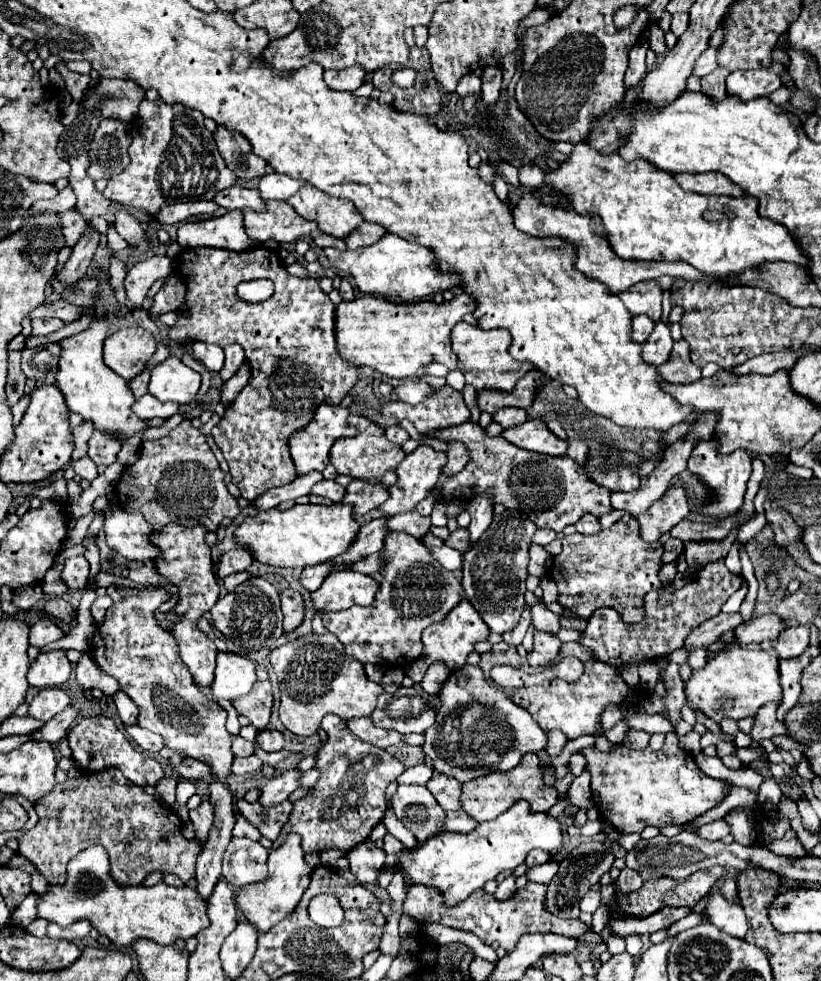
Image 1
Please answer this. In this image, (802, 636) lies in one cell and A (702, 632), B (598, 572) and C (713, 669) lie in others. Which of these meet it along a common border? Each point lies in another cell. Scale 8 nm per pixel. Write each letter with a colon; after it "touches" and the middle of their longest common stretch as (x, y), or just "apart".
A: apart
B: apart
C: touches (776, 651)

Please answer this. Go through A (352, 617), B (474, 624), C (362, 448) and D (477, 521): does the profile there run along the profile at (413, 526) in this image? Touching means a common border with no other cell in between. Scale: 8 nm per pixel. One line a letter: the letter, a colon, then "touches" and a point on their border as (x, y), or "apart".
A: touches (406, 533)
B: apart
C: apart
D: apart

